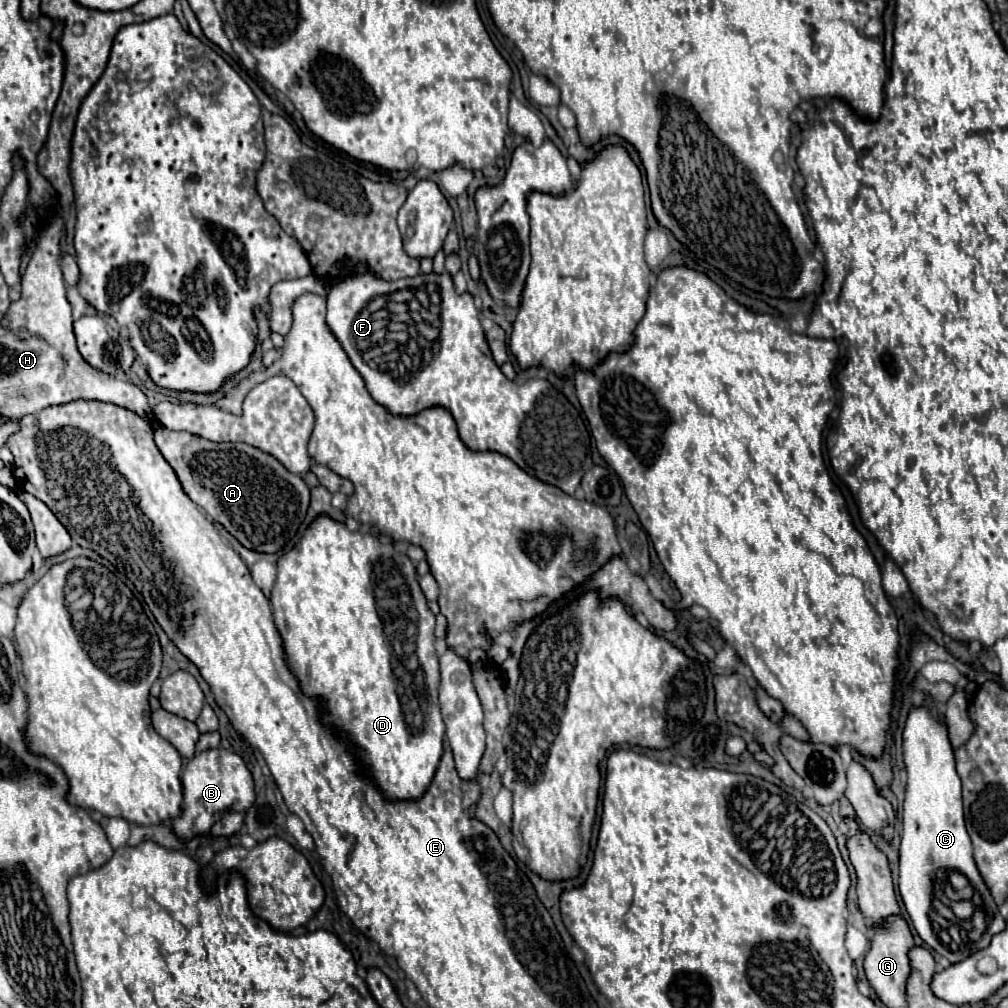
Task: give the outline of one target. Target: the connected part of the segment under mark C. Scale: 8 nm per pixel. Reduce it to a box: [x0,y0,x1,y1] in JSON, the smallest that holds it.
[900,707,992,963]

